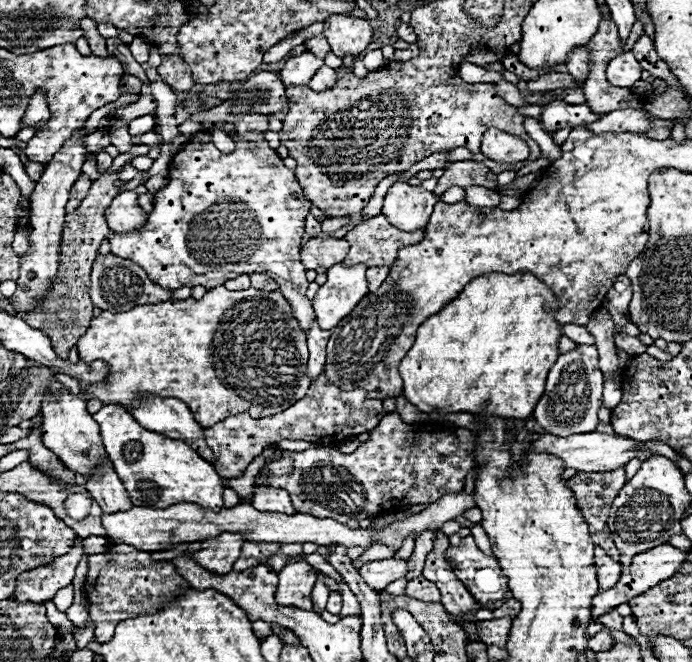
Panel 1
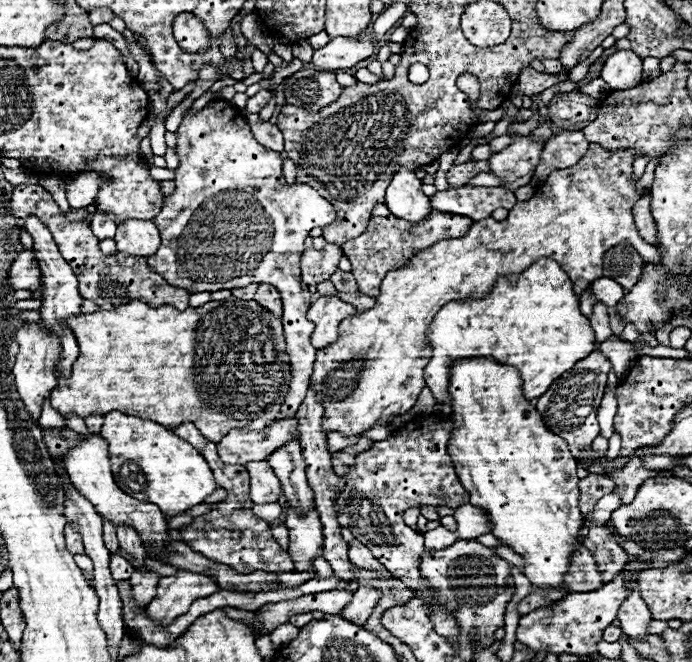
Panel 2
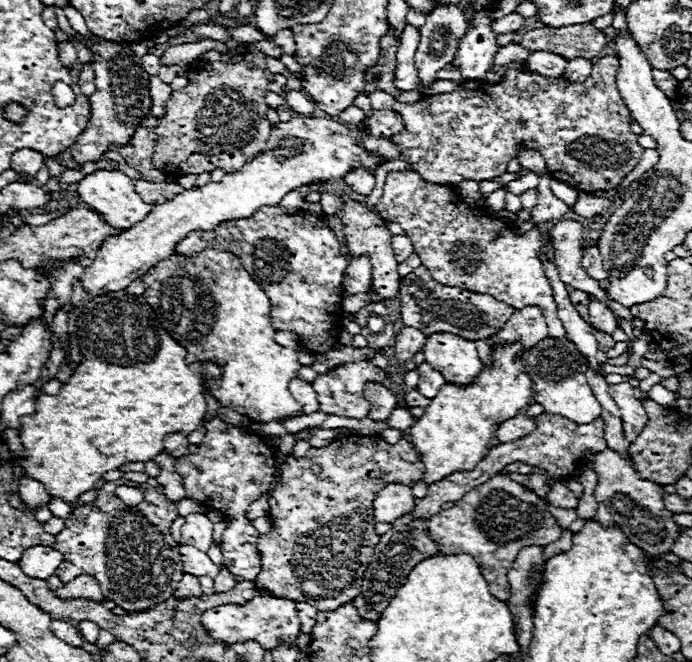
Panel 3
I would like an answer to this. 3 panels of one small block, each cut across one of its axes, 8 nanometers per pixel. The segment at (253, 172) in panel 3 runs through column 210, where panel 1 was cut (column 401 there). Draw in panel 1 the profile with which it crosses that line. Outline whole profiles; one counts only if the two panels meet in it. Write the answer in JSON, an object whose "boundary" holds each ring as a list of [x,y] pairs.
{"boundary":[[[396,182],[384,198],[382,214],[400,230],[422,230],[426,228],[436,202],[438,196],[434,196],[434,192],[410,186],[408,182]]]}

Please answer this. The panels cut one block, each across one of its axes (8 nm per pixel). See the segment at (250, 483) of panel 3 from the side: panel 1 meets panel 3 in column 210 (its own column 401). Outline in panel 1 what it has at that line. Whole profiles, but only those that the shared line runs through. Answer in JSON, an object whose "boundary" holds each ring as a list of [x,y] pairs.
{"boundary":[[[394,412],[386,414],[372,430],[372,436],[352,454],[312,444],[304,452],[284,450],[282,458],[272,460],[262,472],[268,476],[270,486],[288,490],[298,512],[310,512],[312,516],[326,516],[346,524],[352,518],[376,518],[390,508],[432,504],[446,496],[446,492],[464,490],[466,476],[476,466],[470,456],[474,448],[474,434],[468,428],[454,426],[452,430],[428,432],[418,424],[402,422]]]}

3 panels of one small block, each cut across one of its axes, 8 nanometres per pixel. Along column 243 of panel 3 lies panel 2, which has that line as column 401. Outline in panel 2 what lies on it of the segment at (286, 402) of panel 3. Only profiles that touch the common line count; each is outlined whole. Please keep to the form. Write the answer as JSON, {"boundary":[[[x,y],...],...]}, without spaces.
{"boundary":[[[592,142],[588,152],[574,166],[552,172],[530,200],[516,202],[506,220],[496,222],[494,218],[486,218],[474,222],[468,228],[466,236],[434,242],[430,248],[406,260],[404,266],[390,270],[380,284],[380,294],[374,308],[342,320],[338,340],[316,352],[312,382],[314,390],[318,392],[318,400],[326,410],[322,418],[322,430],[326,434],[342,432],[344,436],[360,436],[374,424],[386,426],[390,418],[406,414],[426,386],[424,366],[430,360],[426,330],[430,326],[430,320],[436,316],[438,308],[442,308],[442,304],[448,304],[450,300],[460,300],[470,294],[474,298],[486,296],[496,276],[518,274],[522,272],[522,268],[530,266],[538,258],[552,258],[566,270],[574,284],[574,292],[580,298],[594,280],[602,278],[602,258],[620,242],[628,242],[646,262],[656,262],[660,258],[658,250],[640,238],[632,218],[632,208],[640,198],[636,182],[632,180],[634,158],[634,150],[610,152]]]}

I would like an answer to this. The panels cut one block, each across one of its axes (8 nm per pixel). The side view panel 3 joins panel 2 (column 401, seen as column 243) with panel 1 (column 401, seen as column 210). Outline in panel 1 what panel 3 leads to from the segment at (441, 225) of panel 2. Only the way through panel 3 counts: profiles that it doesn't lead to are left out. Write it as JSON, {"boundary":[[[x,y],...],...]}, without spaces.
{"boundary":[[[380,214],[372,220],[362,222],[344,236],[346,240],[350,240],[350,252],[342,264],[366,264],[368,268],[392,266],[396,260],[396,252],[406,244],[418,244],[422,236],[424,230],[398,230],[386,220],[386,216]]]}

